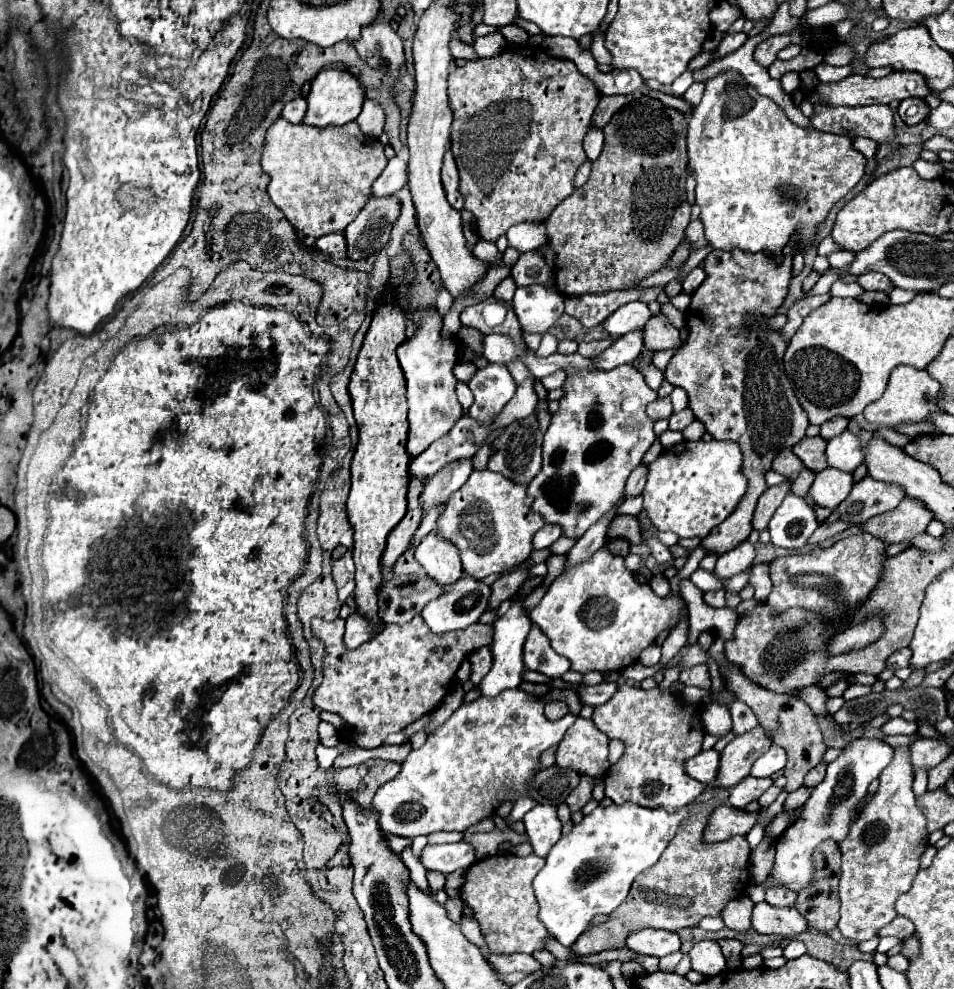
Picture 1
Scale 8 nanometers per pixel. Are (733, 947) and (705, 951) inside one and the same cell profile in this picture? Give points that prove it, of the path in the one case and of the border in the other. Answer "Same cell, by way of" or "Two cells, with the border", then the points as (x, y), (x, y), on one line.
Two cells, with the border (717, 941), (717, 943), (720, 945), (720, 948), (722, 949), (722, 954), (725, 956), (727, 962), (727, 969)

